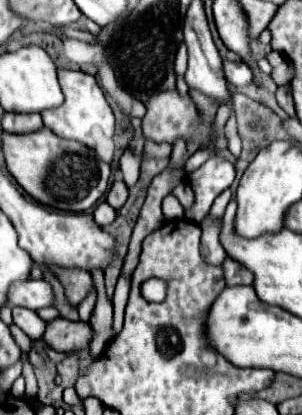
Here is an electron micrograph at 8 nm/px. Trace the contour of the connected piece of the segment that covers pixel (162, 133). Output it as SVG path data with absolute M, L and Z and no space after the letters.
M178 91L156 93L156 97L146 103L146 109L142 131L146 139L154 139L156 143L174 143L178 137L186 141L198 137L204 145L212 133L212 125L200 125L196 121L194 101L190 97L180 97Z

